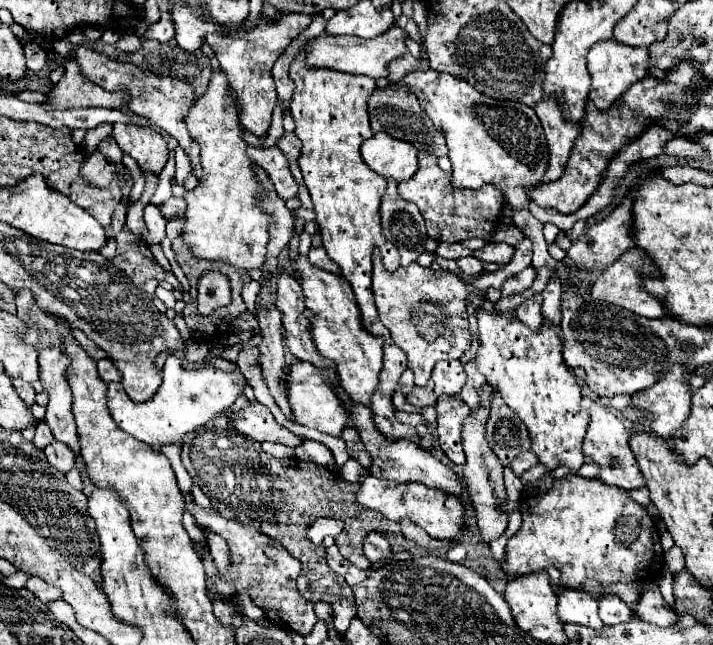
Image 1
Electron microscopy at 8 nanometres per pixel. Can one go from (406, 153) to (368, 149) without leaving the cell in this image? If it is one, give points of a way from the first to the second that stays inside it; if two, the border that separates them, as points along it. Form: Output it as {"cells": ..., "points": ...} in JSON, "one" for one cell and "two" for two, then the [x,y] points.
{"cells":"one","points":[[398,153]]}

